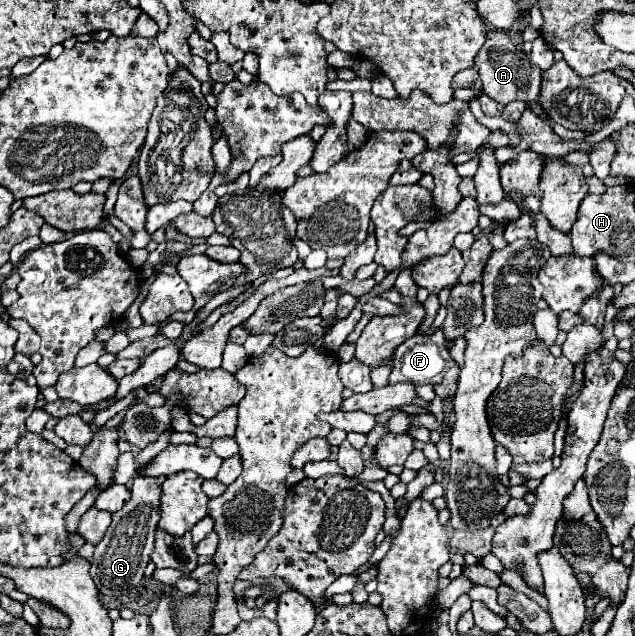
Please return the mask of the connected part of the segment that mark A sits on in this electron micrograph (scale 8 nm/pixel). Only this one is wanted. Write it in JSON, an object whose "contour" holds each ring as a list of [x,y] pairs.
{"contour":[[[490,29],[486,33],[486,43],[476,57],[474,67],[478,69],[478,75],[482,79],[482,91],[486,95],[490,95],[494,101],[498,101],[502,105],[508,105],[510,101],[524,101],[526,105],[538,103],[542,71],[538,65],[530,63],[528,55],[524,51],[520,51],[506,33],[498,31],[498,29]]]}

